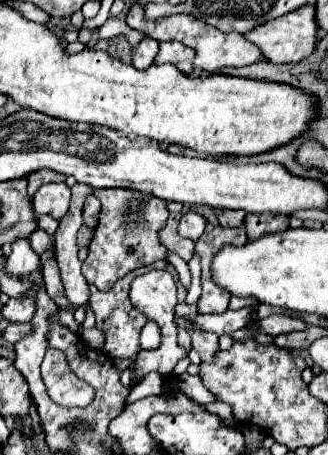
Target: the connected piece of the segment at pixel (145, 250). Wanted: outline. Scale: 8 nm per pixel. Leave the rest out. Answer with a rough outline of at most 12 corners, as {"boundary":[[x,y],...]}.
{"boundary":[[97,189],[101,217],[83,275],[109,291],[167,259],[167,201]]}

